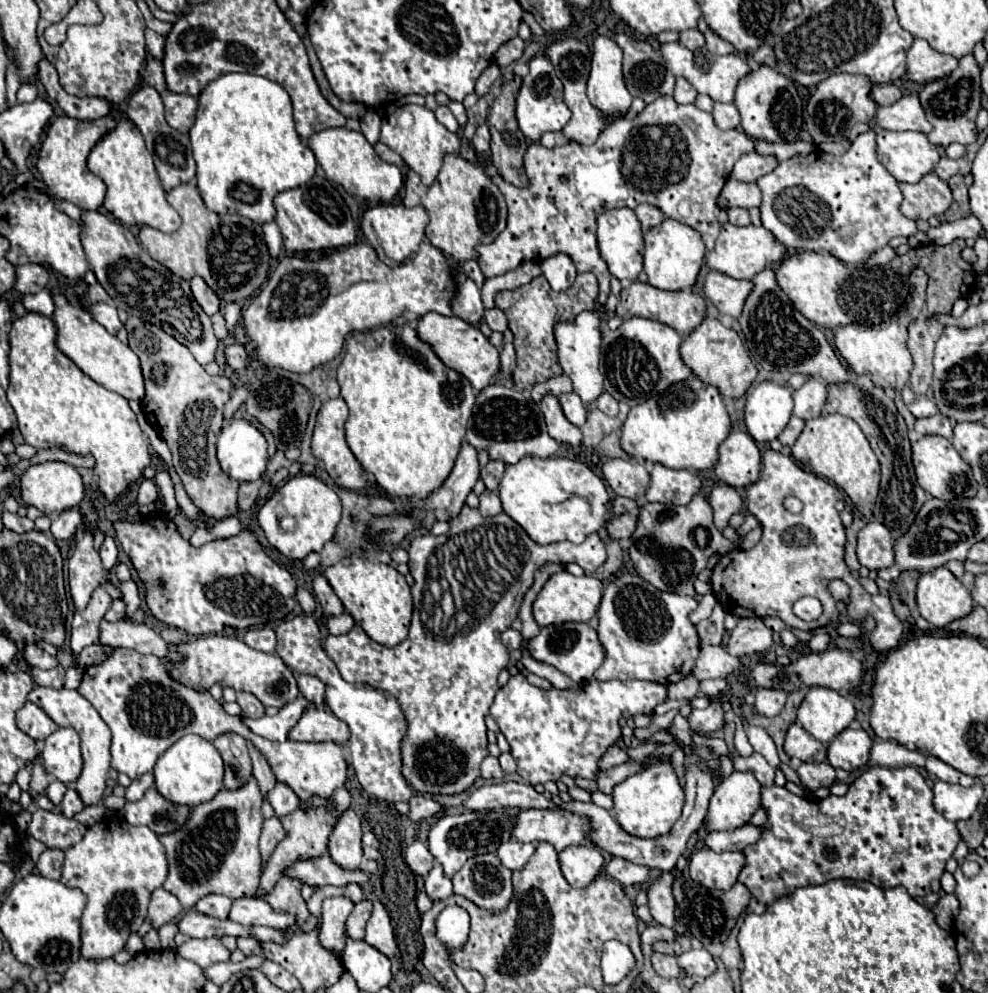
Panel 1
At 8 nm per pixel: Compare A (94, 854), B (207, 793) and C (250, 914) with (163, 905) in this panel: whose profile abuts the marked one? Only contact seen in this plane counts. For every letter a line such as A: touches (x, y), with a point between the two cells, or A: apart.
A: touches (149, 901)
B: apart
C: apart

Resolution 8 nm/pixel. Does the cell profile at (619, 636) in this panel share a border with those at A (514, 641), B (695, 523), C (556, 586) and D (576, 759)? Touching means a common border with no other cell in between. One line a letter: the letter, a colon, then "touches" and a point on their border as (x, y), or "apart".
A: apart
B: touches (658, 588)
C: touches (601, 598)
D: touches (630, 679)

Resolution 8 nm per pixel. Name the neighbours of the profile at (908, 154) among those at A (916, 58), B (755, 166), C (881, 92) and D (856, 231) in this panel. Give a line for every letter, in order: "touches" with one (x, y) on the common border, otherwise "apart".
A: apart
B: apart
C: apart
D: touches (881, 162)

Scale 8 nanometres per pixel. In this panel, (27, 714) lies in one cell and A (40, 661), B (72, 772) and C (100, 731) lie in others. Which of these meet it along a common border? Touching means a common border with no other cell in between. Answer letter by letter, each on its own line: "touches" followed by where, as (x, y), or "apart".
A: apart
B: touches (50, 734)
C: touches (45, 713)

